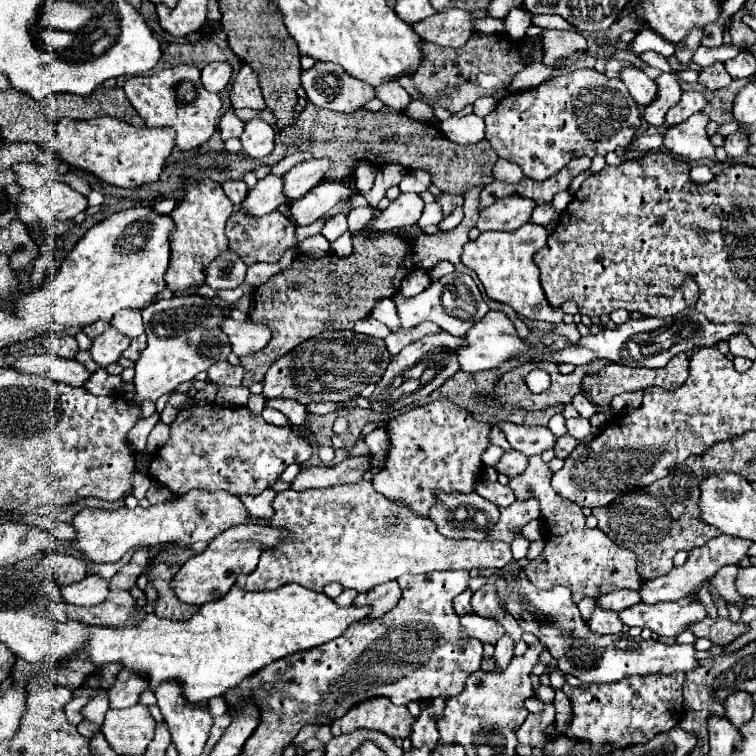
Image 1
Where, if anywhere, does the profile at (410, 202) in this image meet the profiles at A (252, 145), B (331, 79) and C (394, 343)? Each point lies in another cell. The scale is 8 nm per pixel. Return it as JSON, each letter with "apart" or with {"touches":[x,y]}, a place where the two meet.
{"A":"apart","B":"apart","C":"apart"}

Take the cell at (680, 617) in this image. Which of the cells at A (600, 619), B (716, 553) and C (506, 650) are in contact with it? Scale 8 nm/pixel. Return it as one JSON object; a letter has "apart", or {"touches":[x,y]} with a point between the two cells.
{"A":{"touches":[620,619]},"B":{"touches":[664,601]},"C":"apart"}

